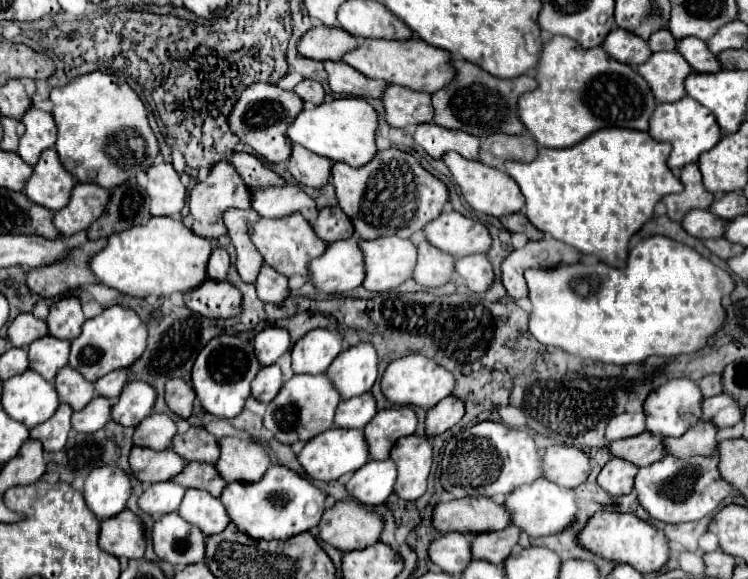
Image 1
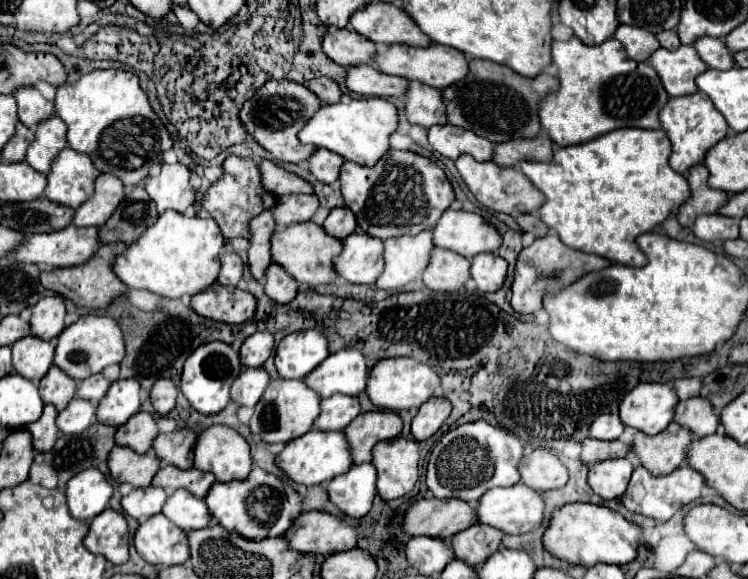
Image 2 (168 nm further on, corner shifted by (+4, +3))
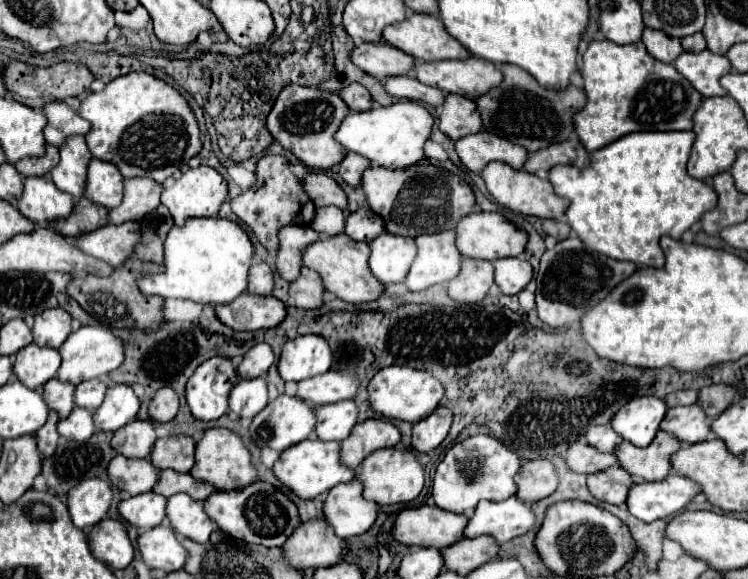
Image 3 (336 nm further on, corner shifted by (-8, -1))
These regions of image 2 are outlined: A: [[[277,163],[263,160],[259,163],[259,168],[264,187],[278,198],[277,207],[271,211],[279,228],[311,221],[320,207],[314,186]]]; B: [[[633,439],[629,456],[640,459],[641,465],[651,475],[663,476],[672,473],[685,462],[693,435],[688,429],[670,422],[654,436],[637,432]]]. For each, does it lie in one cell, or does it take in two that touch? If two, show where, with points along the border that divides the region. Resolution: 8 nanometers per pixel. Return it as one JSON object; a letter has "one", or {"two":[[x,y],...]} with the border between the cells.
{"A":{"two":[[313,194],[300,192],[277,196]]},"B":"one"}

